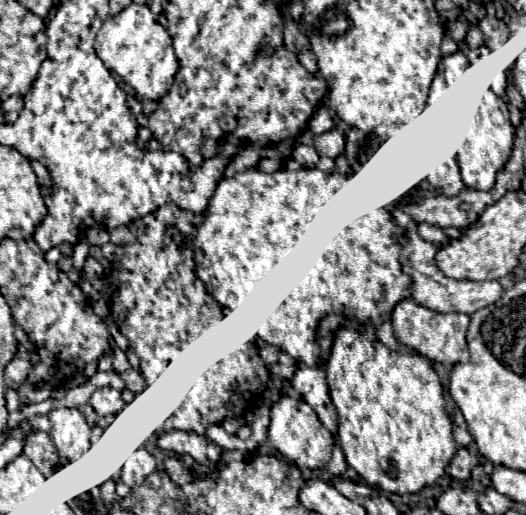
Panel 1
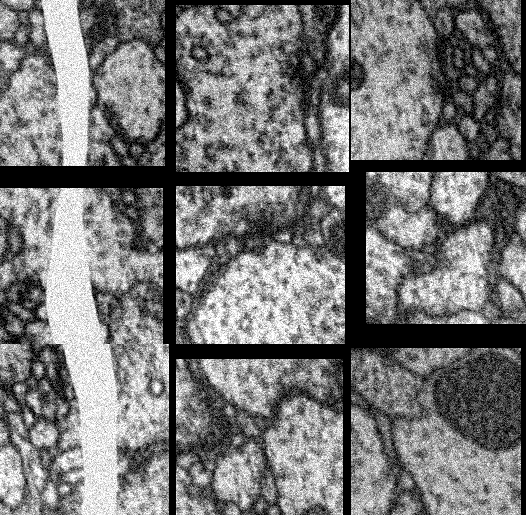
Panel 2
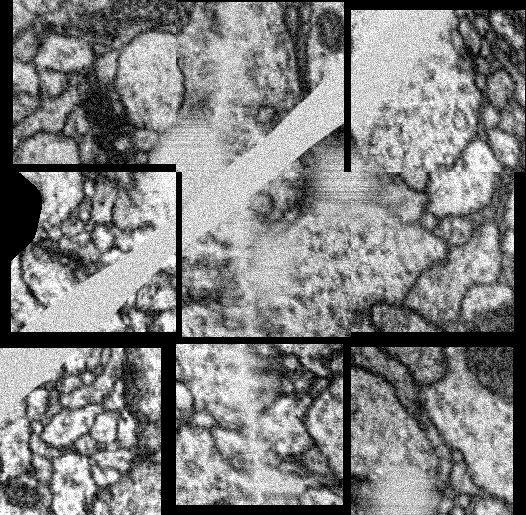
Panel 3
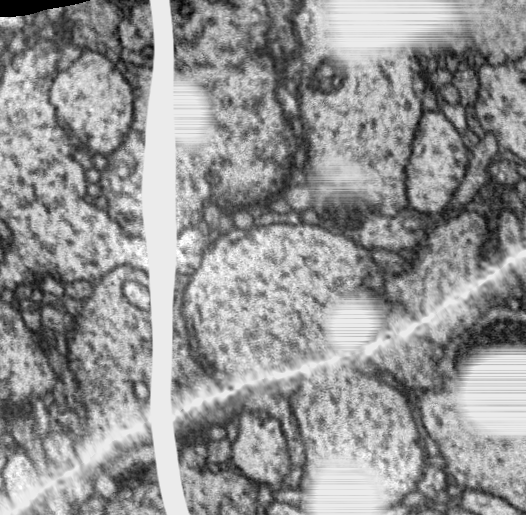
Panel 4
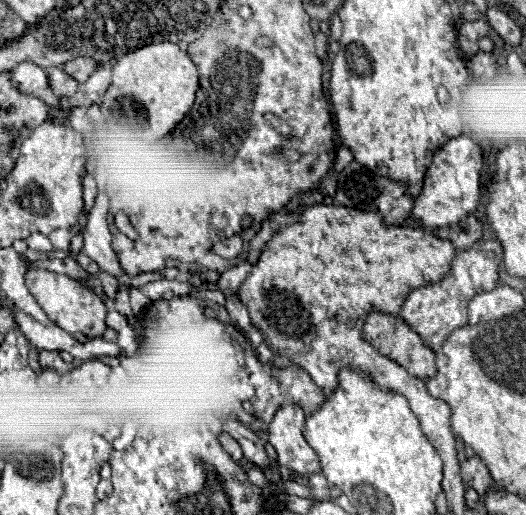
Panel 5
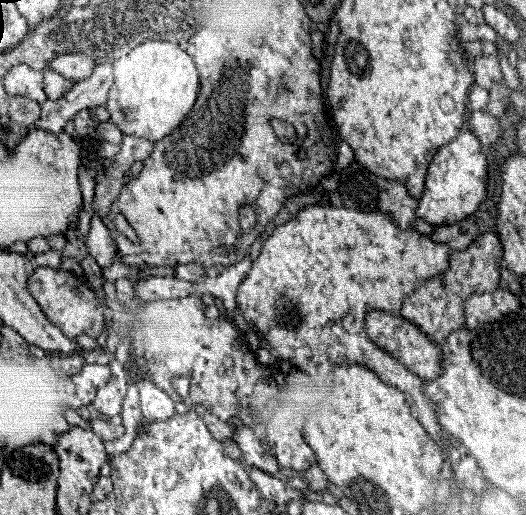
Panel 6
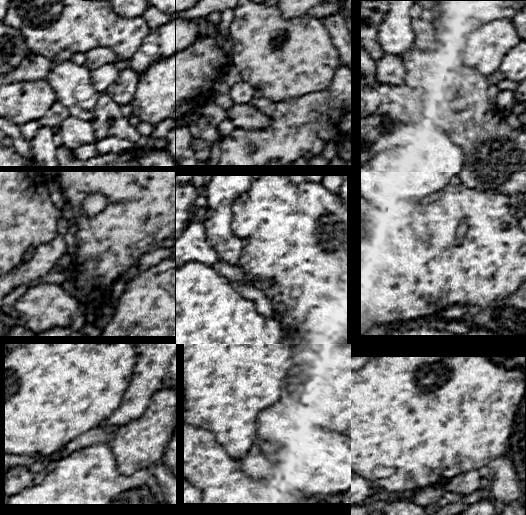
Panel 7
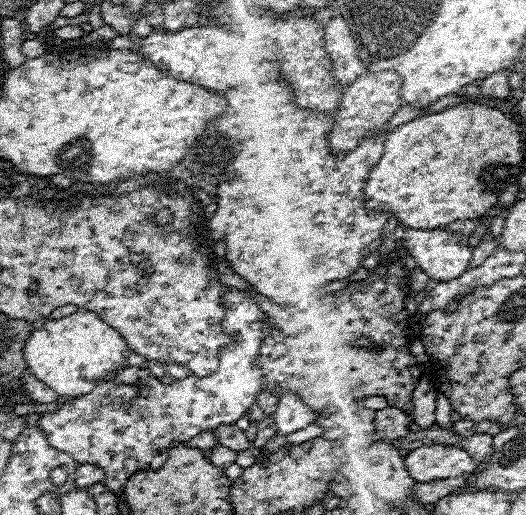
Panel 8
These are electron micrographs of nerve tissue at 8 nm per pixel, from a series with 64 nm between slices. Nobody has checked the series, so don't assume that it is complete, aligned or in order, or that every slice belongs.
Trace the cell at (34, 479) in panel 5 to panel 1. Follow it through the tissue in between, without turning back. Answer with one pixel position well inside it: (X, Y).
(21, 490)

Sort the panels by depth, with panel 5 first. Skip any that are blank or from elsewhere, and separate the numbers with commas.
5, 6, 3, 7, 8, 2, 4, 1

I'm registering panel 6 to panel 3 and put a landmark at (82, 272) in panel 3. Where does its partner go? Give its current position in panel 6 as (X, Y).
(86, 288)

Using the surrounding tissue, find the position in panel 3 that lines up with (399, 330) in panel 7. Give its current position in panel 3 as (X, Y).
(307, 74)

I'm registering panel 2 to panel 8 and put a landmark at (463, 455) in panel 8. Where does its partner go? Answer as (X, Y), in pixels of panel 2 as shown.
(20, 501)

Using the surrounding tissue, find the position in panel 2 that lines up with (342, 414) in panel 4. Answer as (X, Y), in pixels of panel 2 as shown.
(312, 447)

